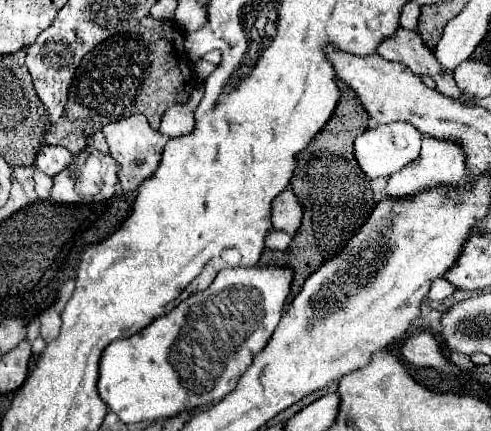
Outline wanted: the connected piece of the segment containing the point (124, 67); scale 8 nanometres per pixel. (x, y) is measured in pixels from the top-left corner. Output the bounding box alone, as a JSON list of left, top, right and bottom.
[46,16,194,154]

